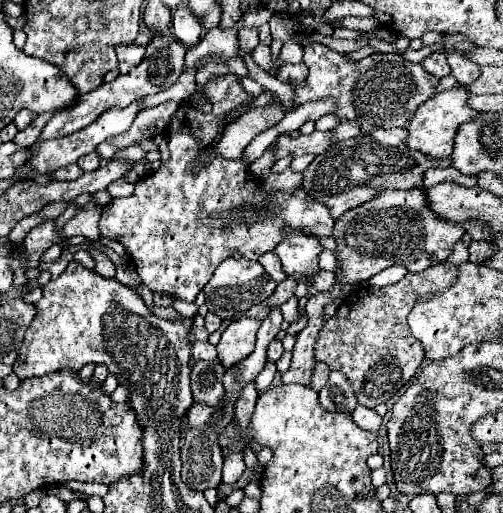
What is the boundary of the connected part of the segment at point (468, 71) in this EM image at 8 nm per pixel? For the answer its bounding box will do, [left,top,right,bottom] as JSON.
[448,52,480,86]

